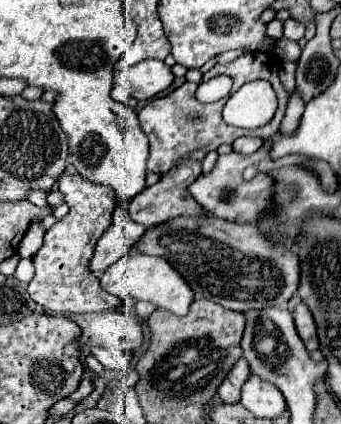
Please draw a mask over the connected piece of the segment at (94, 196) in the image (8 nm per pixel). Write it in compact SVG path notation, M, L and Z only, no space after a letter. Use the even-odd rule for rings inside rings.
M70 154L68 164L71 166L60 176L58 188L64 196L64 202L70 206L70 212L46 232L44 246L34 256L36 276L28 286L28 294L36 304L56 314L112 310L121 305L120 298L108 294L100 287L98 278L90 274L88 264L92 260L98 238L112 222L115 193L108 186L92 186L90 182L84 182L84 178L80 178L78 170L72 166Z

